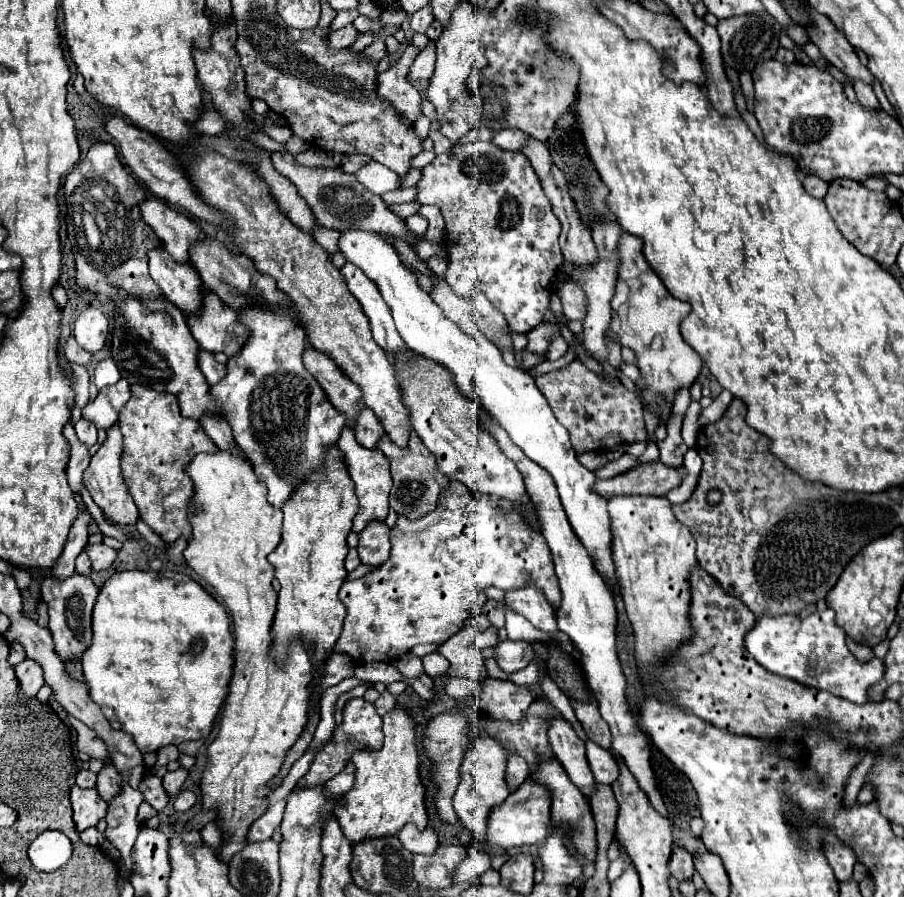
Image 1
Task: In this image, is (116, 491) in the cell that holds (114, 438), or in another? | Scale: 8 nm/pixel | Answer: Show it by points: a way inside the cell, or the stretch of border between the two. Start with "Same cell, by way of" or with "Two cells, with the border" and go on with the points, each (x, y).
Same cell, by way of (103, 479), (113, 495)

